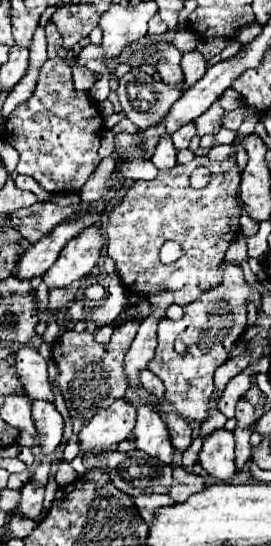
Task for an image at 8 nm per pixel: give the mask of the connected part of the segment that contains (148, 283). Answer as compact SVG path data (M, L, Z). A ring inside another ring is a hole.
M195 157L191 163L187 165L175 165L169 171L159 171L159 175L153 181L135 181L129 189L125 199L121 201L121 205L117 205L111 211L111 217L107 219L107 255L115 261L117 265L117 273L127 289L127 293L131 295L139 295L139 297L151 297L157 295L159 291L167 289L175 295L175 303L177 305L187 305L191 301L197 299L199 291L207 291L213 289L221 283L221 263L225 257L225 251L233 239L231 233L239 231L239 205L235 201L235 189L239 187L239 171L237 171L237 163L233 159L227 161L211 161L209 157ZM195 165L203 165L205 169L209 169L209 183L203 189L193 189L189 185L189 177L195 169ZM165 241L177 241L181 243L185 255L173 263L173 265L163 265L159 261L159 249L163 247Z

